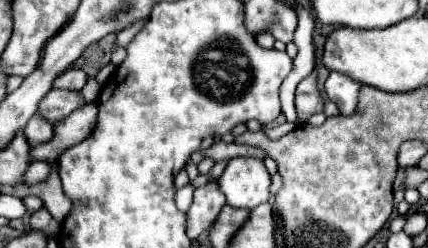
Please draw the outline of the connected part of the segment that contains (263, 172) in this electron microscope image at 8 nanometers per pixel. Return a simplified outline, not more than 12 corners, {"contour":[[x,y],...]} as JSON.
{"contour":[[231,158],[217,182],[229,206],[269,200],[271,176],[257,158]]}

